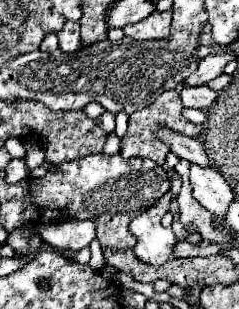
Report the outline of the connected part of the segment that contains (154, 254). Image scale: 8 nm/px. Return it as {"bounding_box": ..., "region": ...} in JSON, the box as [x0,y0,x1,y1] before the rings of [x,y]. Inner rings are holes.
{"bounding_box":[130,191,176,265],"region":[[[172,191],[164,193],[154,207],[150,207],[146,213],[142,213],[130,223],[130,231],[138,237],[134,253],[138,255],[140,261],[148,265],[164,265],[168,259],[174,257],[176,247],[174,231],[160,223],[164,213],[168,213],[170,201]]]}

